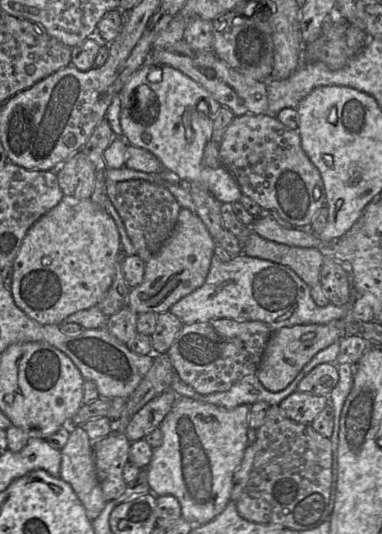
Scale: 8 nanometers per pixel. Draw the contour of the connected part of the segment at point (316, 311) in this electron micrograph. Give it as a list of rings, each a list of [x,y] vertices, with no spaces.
[[[243,253],[232,256],[230,261],[222,262],[214,254],[204,284],[173,304],[169,312],[184,325],[226,318],[261,321],[273,332],[295,325],[326,324],[346,315],[344,306],[331,302],[324,307],[318,306],[311,296],[311,288],[288,266]]]

